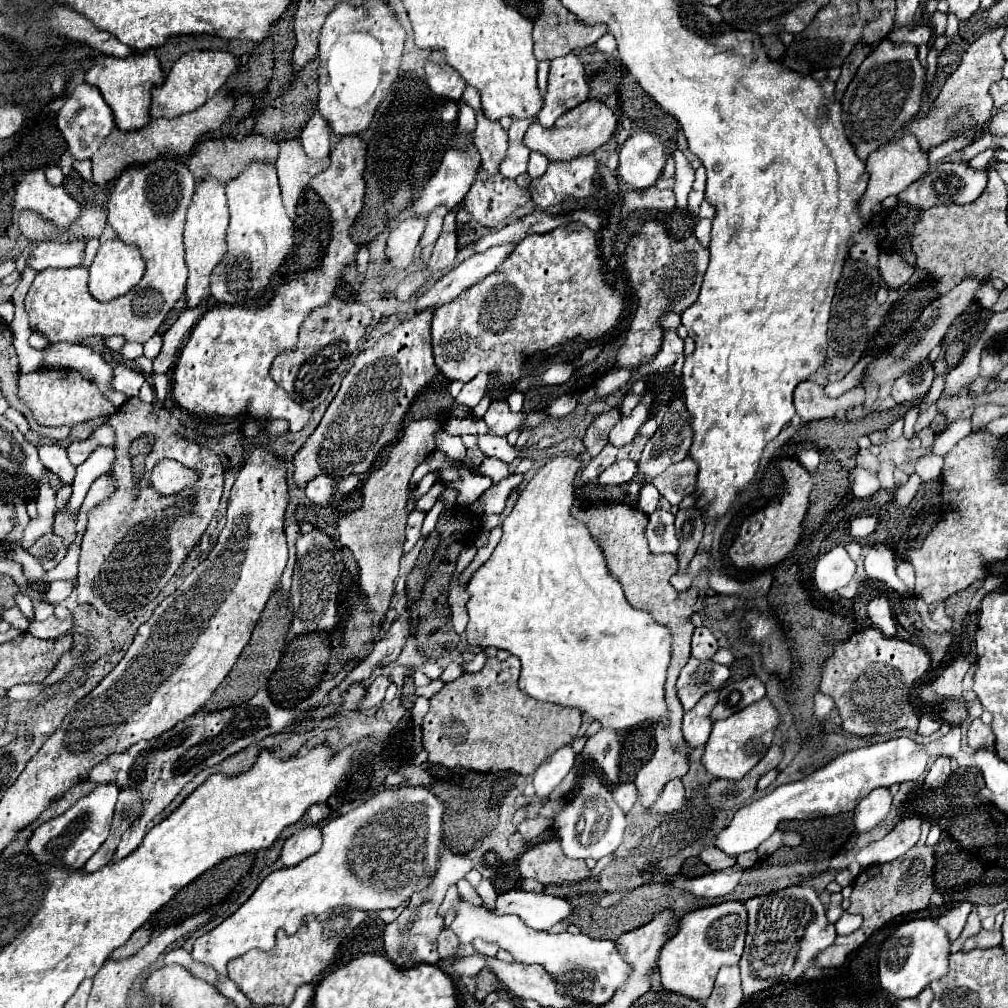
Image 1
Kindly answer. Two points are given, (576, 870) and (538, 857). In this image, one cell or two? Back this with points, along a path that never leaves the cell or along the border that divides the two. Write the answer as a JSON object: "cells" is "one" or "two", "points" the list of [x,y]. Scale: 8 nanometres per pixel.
{"cells":"one","points":[[558,870]]}

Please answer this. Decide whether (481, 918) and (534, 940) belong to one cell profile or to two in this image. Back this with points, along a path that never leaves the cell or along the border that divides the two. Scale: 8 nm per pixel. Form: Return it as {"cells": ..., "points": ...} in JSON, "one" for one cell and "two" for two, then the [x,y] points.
{"cells":"one","points":[[507,937]]}

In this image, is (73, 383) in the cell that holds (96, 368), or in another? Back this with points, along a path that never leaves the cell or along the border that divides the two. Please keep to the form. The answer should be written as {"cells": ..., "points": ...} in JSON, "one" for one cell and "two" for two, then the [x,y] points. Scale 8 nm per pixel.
{"cells":"two","points":[[45,368],[77,371],[79,373]]}

